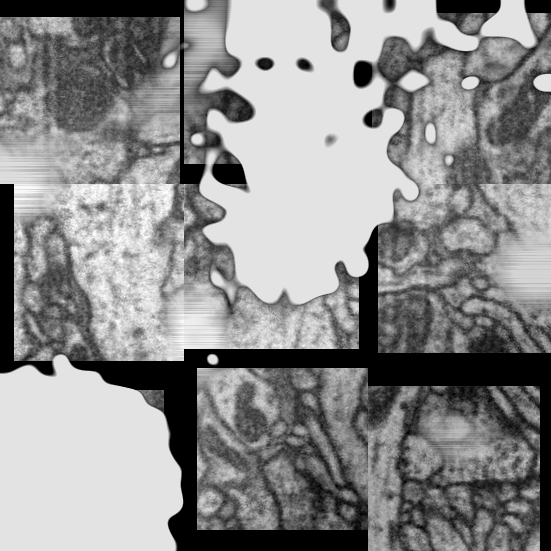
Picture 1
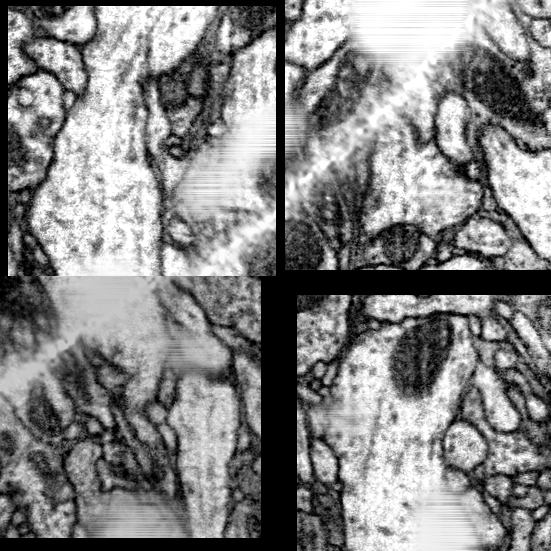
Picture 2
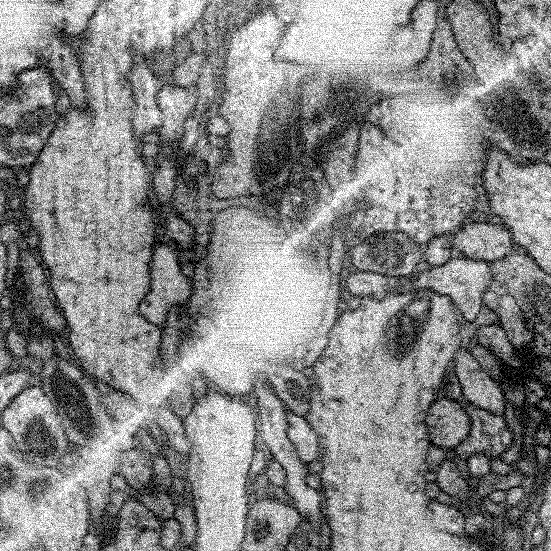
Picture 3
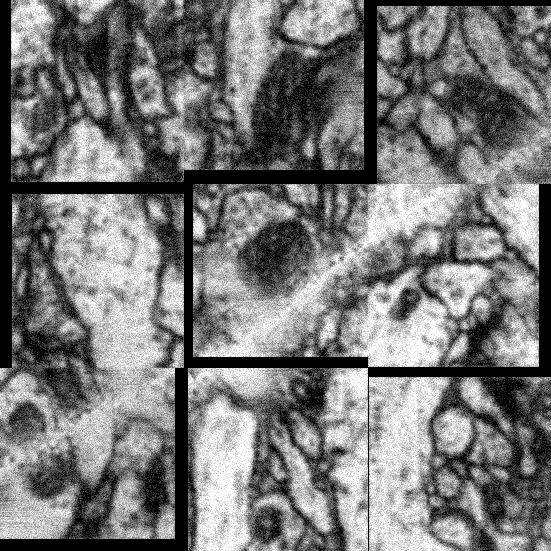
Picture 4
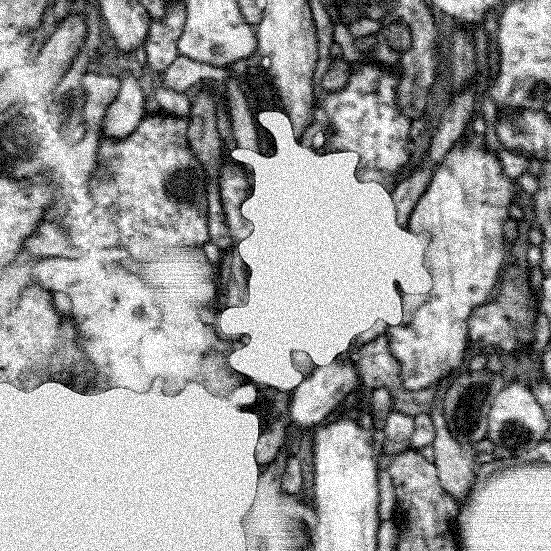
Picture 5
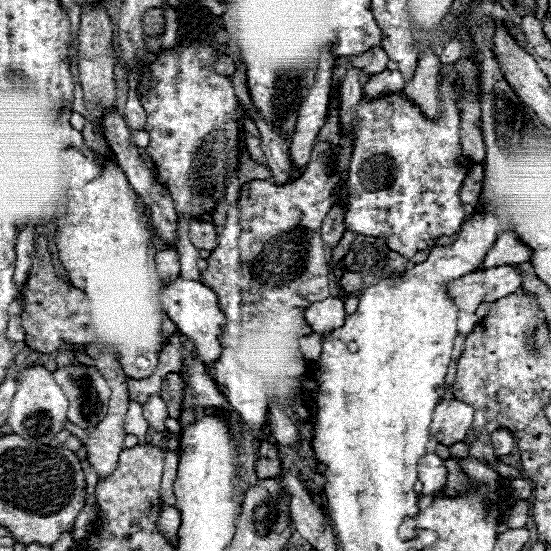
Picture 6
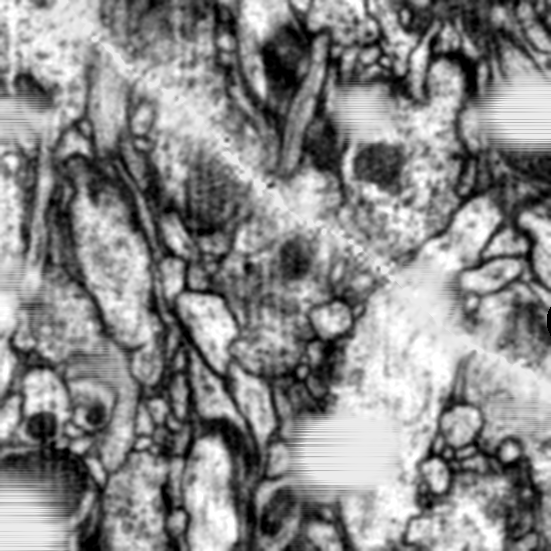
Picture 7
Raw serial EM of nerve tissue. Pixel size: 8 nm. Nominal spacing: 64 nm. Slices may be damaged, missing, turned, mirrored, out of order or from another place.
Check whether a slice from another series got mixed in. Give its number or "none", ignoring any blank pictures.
none

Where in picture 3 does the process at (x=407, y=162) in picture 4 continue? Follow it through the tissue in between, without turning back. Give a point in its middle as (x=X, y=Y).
(x=409, y=188)

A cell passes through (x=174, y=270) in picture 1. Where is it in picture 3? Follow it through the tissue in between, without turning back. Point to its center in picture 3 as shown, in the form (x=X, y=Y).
(x=171, y=289)

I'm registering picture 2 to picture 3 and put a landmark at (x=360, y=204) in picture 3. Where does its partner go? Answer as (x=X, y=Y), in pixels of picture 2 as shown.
(x=371, y=199)

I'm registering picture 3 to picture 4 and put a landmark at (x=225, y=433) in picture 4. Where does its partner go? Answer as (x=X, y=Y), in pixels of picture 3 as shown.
(x=221, y=432)

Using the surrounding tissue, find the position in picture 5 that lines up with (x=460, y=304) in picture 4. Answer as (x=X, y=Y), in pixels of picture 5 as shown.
(x=84, y=298)

